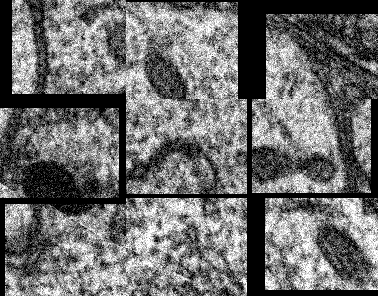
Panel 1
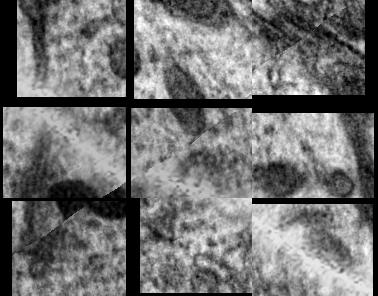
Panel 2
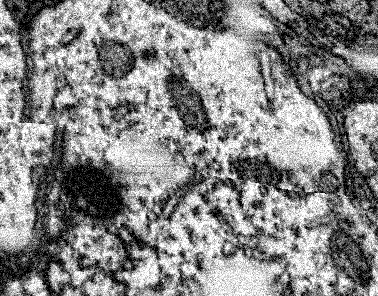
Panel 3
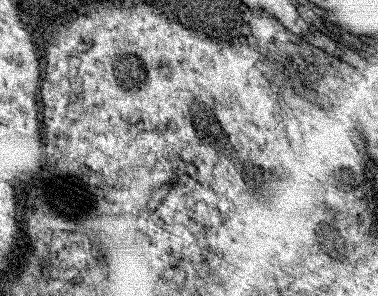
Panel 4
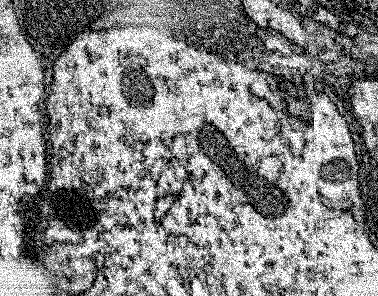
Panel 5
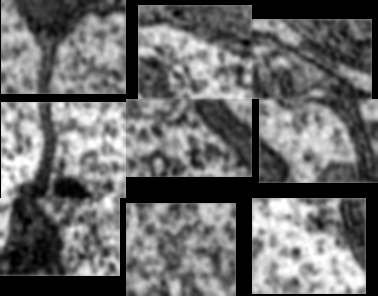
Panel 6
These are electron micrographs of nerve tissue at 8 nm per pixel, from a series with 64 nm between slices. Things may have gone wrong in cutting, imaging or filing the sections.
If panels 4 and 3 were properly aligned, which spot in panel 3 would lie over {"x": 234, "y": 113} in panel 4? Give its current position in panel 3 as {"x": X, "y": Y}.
{"x": 220, "y": 104}

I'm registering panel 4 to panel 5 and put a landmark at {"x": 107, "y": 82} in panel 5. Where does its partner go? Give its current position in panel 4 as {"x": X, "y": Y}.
{"x": 102, "y": 70}

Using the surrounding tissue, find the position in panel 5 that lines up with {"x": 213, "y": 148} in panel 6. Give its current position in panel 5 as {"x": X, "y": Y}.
{"x": 214, "y": 187}

